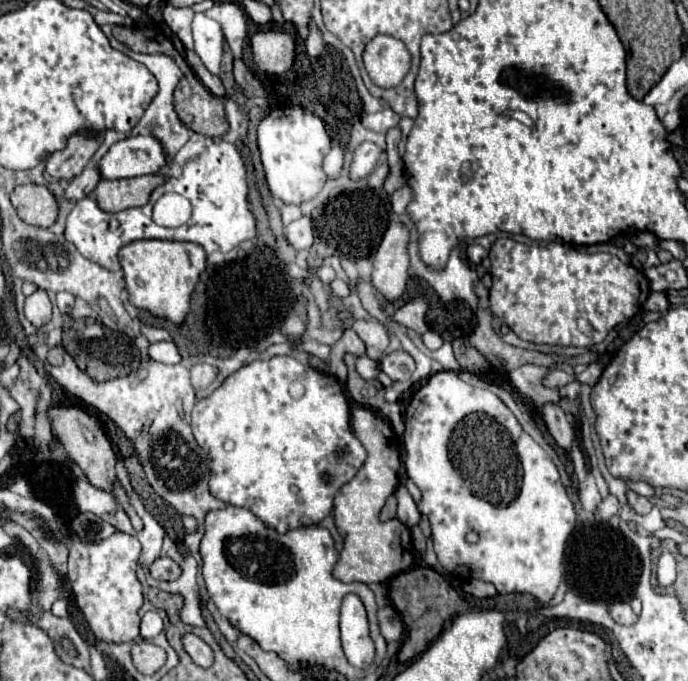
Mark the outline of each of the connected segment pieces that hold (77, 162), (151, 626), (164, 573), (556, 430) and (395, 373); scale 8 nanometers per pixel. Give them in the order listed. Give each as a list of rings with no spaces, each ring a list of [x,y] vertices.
[[[76,134],[74,138],[70,138],[70,142],[66,144],[64,150],[54,152],[46,160],[46,172],[56,180],[70,182],[90,164],[92,154],[98,148],[100,138],[102,138],[100,134],[98,136]]]
[[[156,610],[146,612],[146,614],[142,616],[142,622],[140,622],[140,636],[142,636],[144,640],[152,640],[152,638],[156,638],[160,632],[162,632],[162,618],[158,616],[158,612],[156,612]]]
[[[158,558],[150,566],[150,576],[156,580],[174,580],[174,578],[178,578],[178,574],[180,574],[178,564],[170,558]]]
[[[546,404],[544,406],[544,422],[546,422],[552,438],[556,440],[556,444],[570,454],[572,442],[574,442],[574,430],[568,424],[566,414],[562,412],[562,408],[558,404]]]
[[[404,350],[400,352],[392,352],[392,354],[386,354],[380,362],[380,368],[384,374],[388,374],[394,382],[404,382],[412,376],[414,372],[414,360],[410,358],[410,354],[406,354]]]

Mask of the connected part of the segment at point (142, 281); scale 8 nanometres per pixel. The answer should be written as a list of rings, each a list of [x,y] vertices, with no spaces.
[[[138,240],[132,242],[130,246],[124,246],[118,254],[122,270],[124,270],[124,280],[126,280],[126,290],[130,294],[130,304],[134,308],[144,308],[156,318],[166,318],[174,324],[182,324],[190,310],[190,294],[200,278],[200,272],[206,268],[206,252],[202,246],[194,246],[192,242],[166,242],[166,240]]]

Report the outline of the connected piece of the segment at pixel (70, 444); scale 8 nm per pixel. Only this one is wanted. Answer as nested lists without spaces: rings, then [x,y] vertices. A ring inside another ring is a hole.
[[[54,406],[54,408],[48,408],[48,416],[50,416],[50,424],[52,424],[52,434],[58,438],[58,442],[64,446],[64,450],[70,454],[70,458],[84,470],[84,474],[88,476],[90,484],[96,486],[96,488],[111,491],[113,497],[122,505],[131,519],[132,526],[140,532],[143,529],[142,520],[140,520],[139,516],[136,516],[134,508],[128,502],[126,492],[122,490],[116,474],[114,474],[116,454],[114,454],[112,444],[108,442],[108,438],[104,434],[100,422],[94,416],[90,416],[88,412],[84,412],[82,408],[78,408],[78,406],[70,406],[70,408]]]

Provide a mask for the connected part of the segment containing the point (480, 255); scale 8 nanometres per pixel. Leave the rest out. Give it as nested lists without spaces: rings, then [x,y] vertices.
[[[470,244],[468,250],[466,250],[466,256],[468,256],[468,260],[470,260],[472,264],[480,264],[480,262],[488,256],[488,250],[482,248],[480,244]]]

